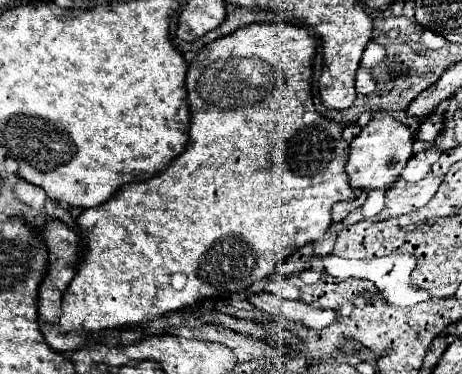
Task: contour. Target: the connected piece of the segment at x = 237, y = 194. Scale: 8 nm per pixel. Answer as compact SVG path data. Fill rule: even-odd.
M252 23L248 27L236 29L236 33L230 33L228 37L216 39L214 43L200 49L196 59L190 65L188 77L186 77L186 89L190 99L190 141L186 151L172 161L172 165L162 171L160 175L142 181L124 185L110 201L84 209L78 217L78 227L88 231L86 241L86 257L80 259L76 277L72 279L70 287L66 289L62 297L62 317L58 325L62 333L68 331L86 331L86 333L100 333L102 329L118 329L126 325L142 325L152 321L154 317L162 317L170 311L180 311L188 305L206 301L206 299L218 299L230 293L246 291L254 281L268 279L280 261L290 257L296 249L300 249L306 243L318 241L326 229L332 223L332 205L338 201L352 201L356 199L348 173L344 171L344 165L348 161L348 143L342 137L342 125L334 119L322 117L312 101L312 65L316 57L316 39L314 35L300 25L292 23Z

